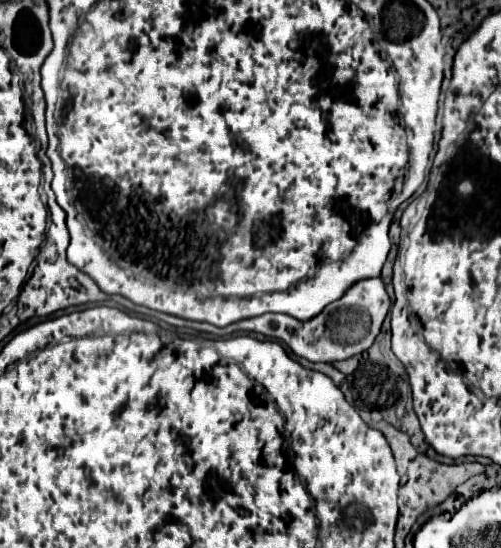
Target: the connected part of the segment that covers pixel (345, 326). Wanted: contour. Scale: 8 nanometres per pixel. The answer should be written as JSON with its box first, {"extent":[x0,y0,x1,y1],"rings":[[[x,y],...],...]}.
{"extent":[137,277,389,363],"rings":[[[379,277],[357,283],[357,287],[353,287],[353,291],[347,291],[339,301],[329,303],[329,307],[325,307],[325,311],[321,311],[321,315],[317,315],[309,321],[299,321],[299,319],[293,319],[291,315],[285,315],[285,313],[265,313],[265,315],[259,315],[253,319],[243,319],[243,321],[231,323],[229,327],[221,329],[221,327],[213,327],[207,323],[195,323],[195,321],[187,321],[187,319],[181,319],[175,315],[151,311],[147,307],[137,309],[137,313],[161,319],[169,325],[193,327],[197,331],[207,331],[207,333],[215,333],[215,335],[229,335],[233,331],[261,333],[265,337],[285,341],[289,345],[289,349],[299,357],[305,357],[309,361],[323,361],[323,363],[341,361],[341,359],[353,357],[353,355],[369,349],[371,343],[375,341],[375,337],[379,335],[379,329],[381,329],[381,323],[383,323],[387,311],[389,311],[389,295],[387,295],[385,285]]]}

